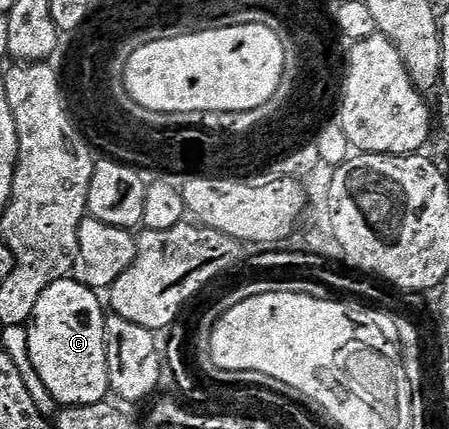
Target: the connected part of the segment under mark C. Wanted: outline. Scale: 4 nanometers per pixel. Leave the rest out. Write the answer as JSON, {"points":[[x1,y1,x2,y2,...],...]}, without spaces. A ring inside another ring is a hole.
{"points":[[62,278,47,286,33,306,27,321,29,333,25,336,25,348,29,351,29,364,37,380,58,400,58,405,99,404,109,392,109,367,105,364,105,330,98,293,75,278]]}

